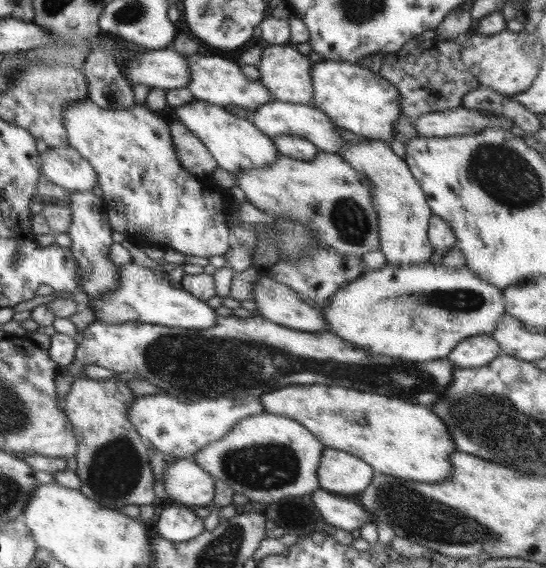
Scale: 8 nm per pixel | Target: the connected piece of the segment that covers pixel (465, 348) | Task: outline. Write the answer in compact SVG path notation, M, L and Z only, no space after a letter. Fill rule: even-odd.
M473 335L463 339L447 355L447 358L460 367L482 367L502 353L500 344L490 335Z

